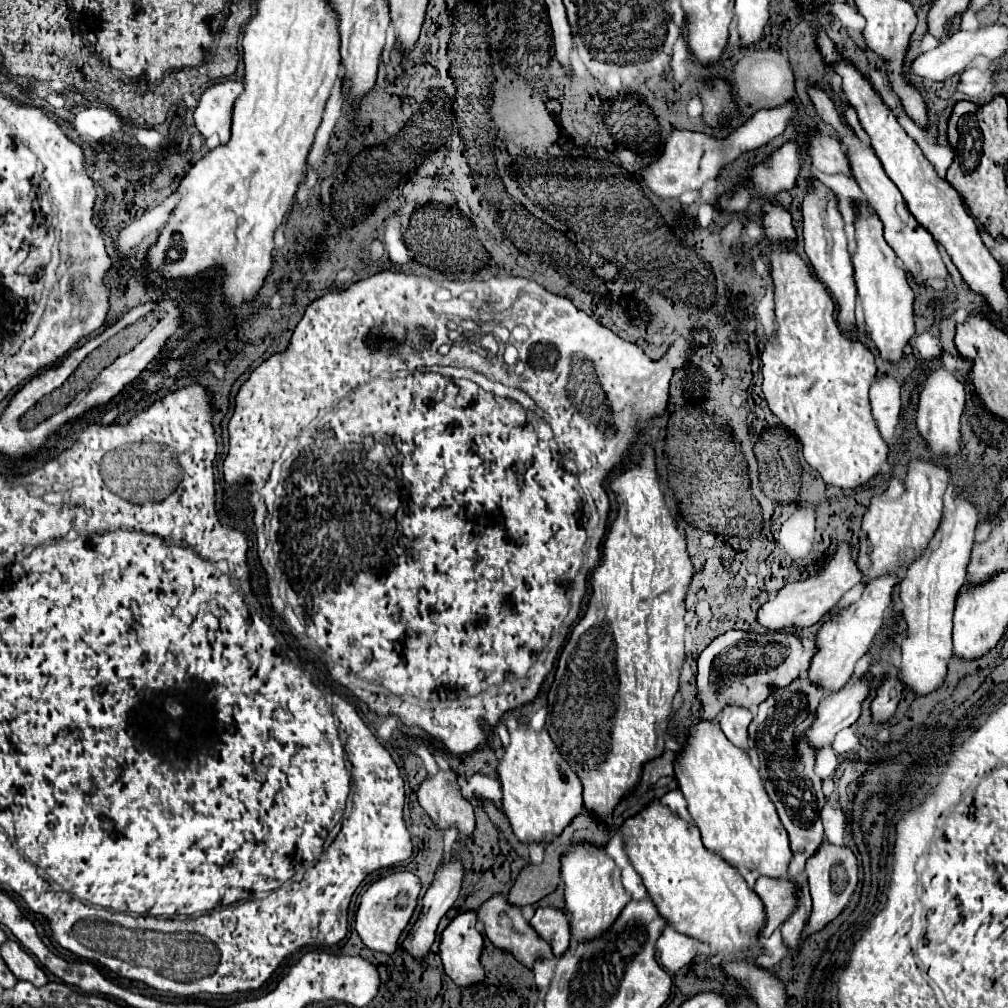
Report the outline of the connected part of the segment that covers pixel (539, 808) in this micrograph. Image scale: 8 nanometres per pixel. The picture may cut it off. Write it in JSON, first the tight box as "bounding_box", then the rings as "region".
{"bounding_box":[496,722,582,842],"region":[[[518,722],[516,730],[510,730],[510,744],[504,746],[504,756],[496,766],[502,786],[504,812],[512,824],[514,834],[524,842],[544,840],[548,834],[560,836],[560,832],[582,812],[582,784],[576,772],[562,754],[546,730],[532,730],[530,724]]]}

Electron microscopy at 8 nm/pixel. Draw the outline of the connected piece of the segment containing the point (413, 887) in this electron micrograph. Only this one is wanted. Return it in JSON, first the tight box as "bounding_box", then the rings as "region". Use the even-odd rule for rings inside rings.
{"bounding_box":[356,872,420,954],"region":[[[400,872],[400,874],[388,874],[374,882],[360,900],[360,908],[356,912],[356,932],[360,934],[362,942],[376,952],[384,954],[394,954],[398,948],[398,938],[402,936],[406,924],[412,918],[412,912],[416,908],[418,900],[418,890],[420,890],[420,880],[412,876],[410,872]]]}

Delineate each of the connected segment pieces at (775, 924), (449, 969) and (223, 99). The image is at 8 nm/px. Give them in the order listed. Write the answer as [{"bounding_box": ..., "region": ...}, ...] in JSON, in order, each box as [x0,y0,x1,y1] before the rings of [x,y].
[{"bounding_box":[752,876,796,938],"region":[[[760,876],[752,886],[752,890],[760,896],[766,910],[766,922],[764,930],[760,932],[760,938],[770,938],[770,934],[776,928],[780,928],[780,924],[796,908],[796,886],[782,878]]]},{"bounding_box":[440,912,484,988],"region":[[[476,912],[456,916],[442,932],[440,956],[446,974],[460,988],[470,988],[484,982],[484,966],[480,964],[482,934],[476,930]]]},{"bounding_box":[194,80,244,144],"region":[[[224,80],[204,90],[198,108],[194,110],[196,128],[202,132],[204,138],[216,134],[220,138],[220,144],[226,144],[230,140],[232,106],[242,90],[244,86],[238,80]]]}]

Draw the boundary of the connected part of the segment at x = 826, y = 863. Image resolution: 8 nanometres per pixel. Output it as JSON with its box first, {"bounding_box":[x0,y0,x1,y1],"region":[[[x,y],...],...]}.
{"bounding_box":[804,840,858,938],"region":[[[824,840],[820,850],[808,858],[806,874],[810,882],[810,896],[812,896],[812,914],[808,918],[808,926],[804,926],[804,938],[822,930],[828,922],[832,922],[848,904],[856,884],[858,884],[858,862],[850,848],[840,848]]]}

